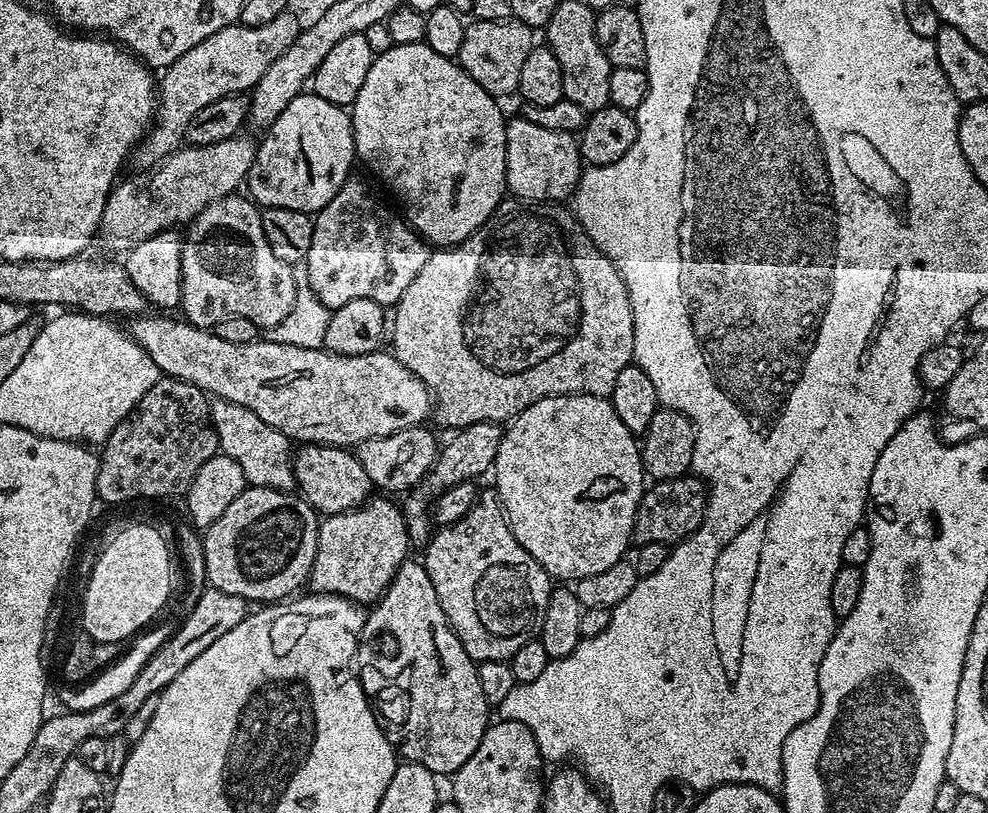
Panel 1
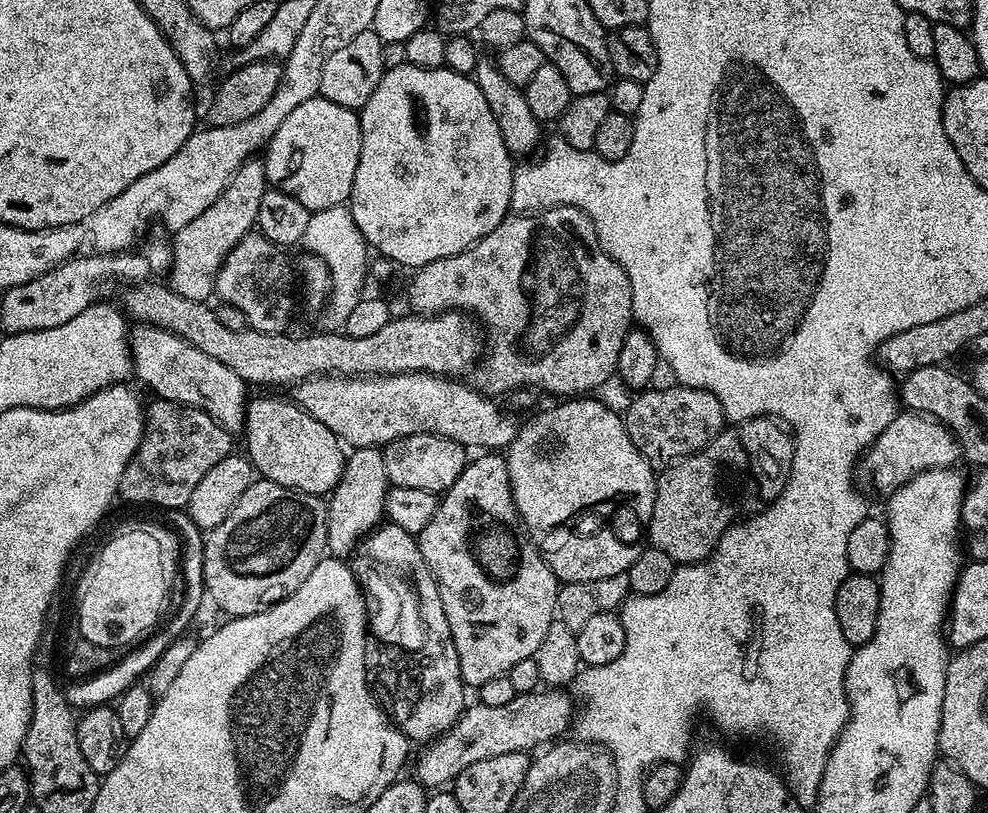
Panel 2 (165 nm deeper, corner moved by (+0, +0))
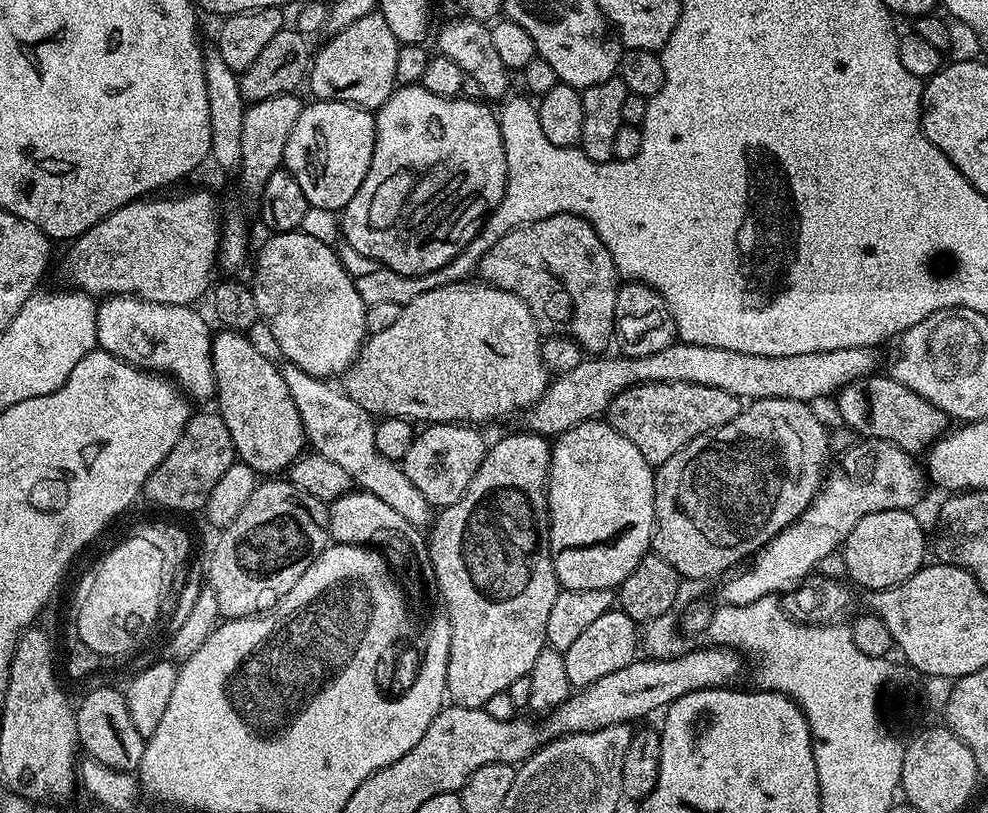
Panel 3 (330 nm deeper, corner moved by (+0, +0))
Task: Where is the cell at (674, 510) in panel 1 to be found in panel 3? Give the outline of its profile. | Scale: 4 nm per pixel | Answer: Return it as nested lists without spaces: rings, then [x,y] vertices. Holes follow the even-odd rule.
[[[770,398],[769,400],[753,400],[747,406],[741,407],[740,413],[726,426],[718,426],[698,438],[694,438],[674,458],[655,469],[656,493],[654,494],[654,510],[656,511],[656,531],[652,533],[651,551],[655,555],[666,558],[670,566],[685,581],[704,580],[707,576],[716,576],[719,572],[727,573],[735,569],[739,560],[747,561],[765,548],[786,526],[790,526],[805,510],[812,505],[816,493],[820,491],[825,479],[828,464],[828,428],[820,421],[811,403],[802,400],[787,400],[786,398]]]

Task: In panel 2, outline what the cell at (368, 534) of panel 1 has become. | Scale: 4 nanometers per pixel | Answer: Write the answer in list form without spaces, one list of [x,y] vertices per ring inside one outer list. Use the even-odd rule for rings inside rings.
[[[352,448],[344,457],[342,478],[327,497],[328,552],[336,558],[348,558],[355,548],[385,519],[384,503],[390,485],[384,453],[380,448]]]

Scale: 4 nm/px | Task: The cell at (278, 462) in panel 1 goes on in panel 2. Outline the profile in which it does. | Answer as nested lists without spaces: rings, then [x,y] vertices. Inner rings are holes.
[[[140,324],[131,329],[130,347],[135,379],[153,388],[159,399],[201,408],[227,432],[243,433],[244,410],[250,399],[250,388],[242,378],[238,378],[238,374],[234,374],[234,370],[230,370],[230,366],[222,366],[222,362],[210,358],[210,354],[202,354],[202,350],[190,346],[186,338],[164,328],[155,328],[152,324]]]

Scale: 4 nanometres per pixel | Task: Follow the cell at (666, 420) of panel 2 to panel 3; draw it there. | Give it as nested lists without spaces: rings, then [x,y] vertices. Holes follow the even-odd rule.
[[[690,382],[633,384],[610,402],[606,423],[618,430],[618,434],[630,438],[648,464],[659,466],[674,458],[674,454],[694,438],[718,426],[726,426],[726,422],[740,413],[741,407],[741,401],[735,396],[726,394],[726,390],[714,390],[714,386],[698,386]]]

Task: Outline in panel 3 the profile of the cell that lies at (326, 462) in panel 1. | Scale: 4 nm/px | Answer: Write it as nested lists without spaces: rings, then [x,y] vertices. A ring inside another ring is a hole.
[[[231,330],[213,335],[214,404],[226,422],[226,430],[230,430],[239,463],[248,464],[258,474],[280,474],[305,451],[304,427],[294,398],[286,390],[283,371],[275,368],[248,338]]]

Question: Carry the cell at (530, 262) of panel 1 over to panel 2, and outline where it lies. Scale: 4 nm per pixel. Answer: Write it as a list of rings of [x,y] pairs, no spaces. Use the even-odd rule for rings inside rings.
[[[557,206],[535,214],[509,214],[498,227],[490,230],[490,234],[483,236],[477,244],[471,244],[466,250],[450,258],[438,258],[426,266],[415,269],[413,276],[416,277],[408,288],[408,300],[416,307],[413,309],[417,313],[463,312],[471,314],[486,329],[487,355],[483,357],[479,367],[471,373],[471,376],[473,375],[471,383],[477,392],[483,392],[485,396],[500,398],[516,388],[532,387],[540,389],[541,393],[548,395],[549,392],[550,395],[556,396],[552,398],[580,398],[585,394],[595,393],[592,392],[595,388],[602,387],[608,379],[616,376],[618,353],[622,351],[622,342],[634,324],[630,278],[624,273],[624,267],[618,261],[604,253],[590,218],[582,210]]]

